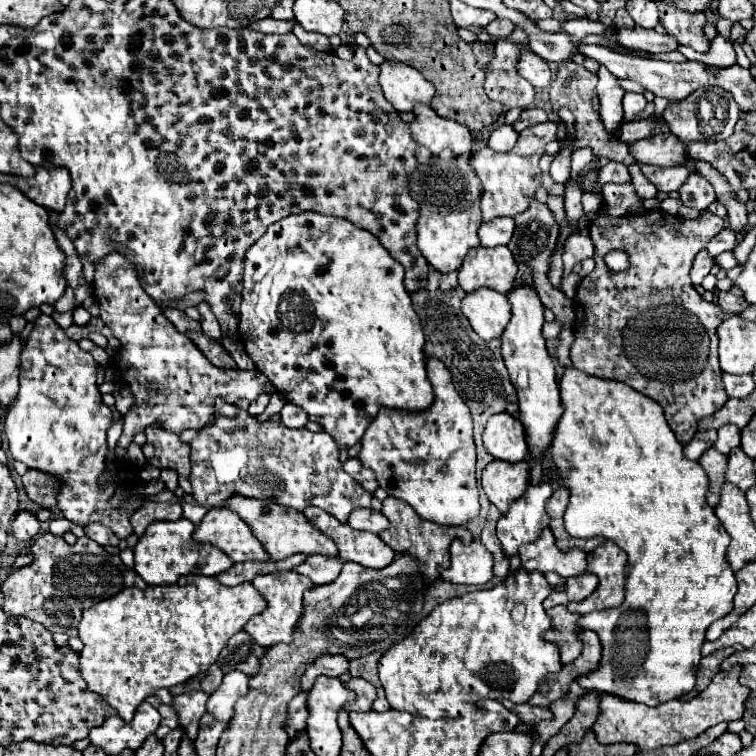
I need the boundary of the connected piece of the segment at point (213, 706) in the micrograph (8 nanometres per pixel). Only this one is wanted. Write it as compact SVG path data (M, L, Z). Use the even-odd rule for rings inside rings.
M240 670L228 672L224 676L220 688L214 694L210 694L208 712L214 714L214 718L220 722L232 720L234 704L236 704L236 700L242 698L242 694L248 694L248 676L242 674Z

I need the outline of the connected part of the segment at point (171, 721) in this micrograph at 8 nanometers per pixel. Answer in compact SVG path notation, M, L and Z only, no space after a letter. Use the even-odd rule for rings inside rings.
M162 704L162 706L158 708L158 712L160 712L160 716L162 716L162 722L160 722L158 730L156 730L156 736L158 736L158 738L164 738L170 730L178 728L178 714L176 714L176 710L174 710L172 706L168 706L168 704Z

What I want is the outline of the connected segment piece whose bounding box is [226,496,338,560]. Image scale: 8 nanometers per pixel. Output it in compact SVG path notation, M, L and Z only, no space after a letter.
M232 496L226 502L226 508L236 512L250 526L252 534L264 544L264 548L272 560L282 560L292 554L298 554L298 552L304 552L308 556L310 554L338 556L336 544L326 534L320 534L320 530L316 530L312 526L312 522L308 522L308 518L304 518L304 514L298 510L288 510L288 506L280 506L272 500L246 498L246 496Z

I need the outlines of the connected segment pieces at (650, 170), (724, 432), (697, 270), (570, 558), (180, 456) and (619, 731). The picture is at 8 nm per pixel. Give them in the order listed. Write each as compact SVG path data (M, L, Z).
M640 166L642 174L652 182L660 192L672 192L680 190L680 186L688 180L690 170L686 166Z
M726 424L722 428L718 428L718 440L714 442L714 448L720 450L722 454L730 454L732 448L740 446L740 430L732 424Z
M700 250L700 254L696 254L694 258L694 264L692 264L692 270L690 270L690 278L692 278L692 284L700 284L704 280L706 274L710 274L710 268L714 266L714 260L710 258L710 254L706 250Z
M544 528L540 538L534 544L520 546L522 568L528 572L556 572L564 578L578 576L586 570L586 552L580 548L572 548L568 552L558 550L556 540L552 538L552 530Z
M148 426L144 430L146 444L154 446L156 468L170 468L182 476L190 474L190 446L180 440L178 434L170 430L160 430L160 426Z
M734 666L728 672L718 672L706 690L702 690L698 696L690 700L668 700L660 706L644 706L638 702L628 702L626 698L616 698L612 694L600 694L600 710L602 716L594 724L594 734L600 744L618 744L628 742L638 746L640 750L652 750L668 744L678 744L682 740L694 738L708 730L710 726L716 726L720 722L732 722L740 720L744 714L744 700L750 694L750 688L742 686L738 682L740 666Z

